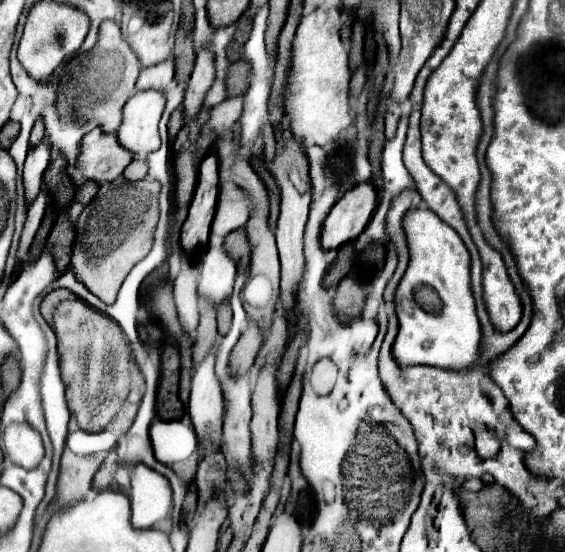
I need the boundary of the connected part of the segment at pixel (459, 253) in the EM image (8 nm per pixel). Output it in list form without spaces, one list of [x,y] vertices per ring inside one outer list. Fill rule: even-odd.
[[[412,208],[408,214],[404,214],[402,228],[406,232],[406,242],[408,242],[408,268],[396,288],[396,314],[398,314],[398,336],[392,346],[392,356],[398,368],[408,368],[408,366],[418,366],[418,364],[428,364],[428,366],[440,366],[440,368],[452,368],[452,370],[466,370],[468,366],[474,364],[480,352],[480,324],[476,316],[476,306],[470,290],[470,254],[460,240],[460,236],[444,224],[434,212],[428,208]],[[420,284],[432,286],[440,298],[442,298],[442,310],[438,314],[424,312],[414,300],[412,300],[412,290]]]

